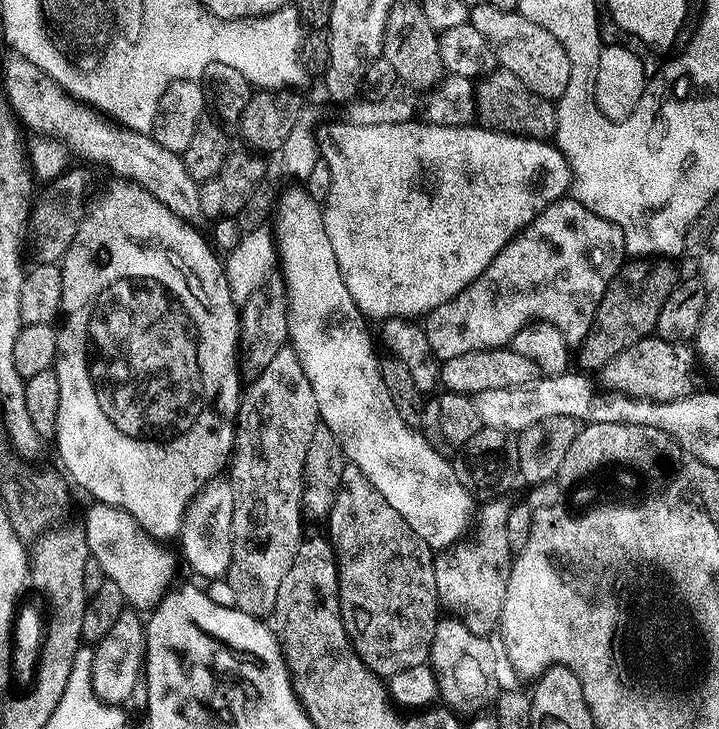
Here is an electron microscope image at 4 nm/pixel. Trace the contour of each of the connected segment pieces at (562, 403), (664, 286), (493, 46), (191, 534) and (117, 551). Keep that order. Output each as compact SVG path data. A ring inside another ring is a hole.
M569 370L560 376L544 376L521 388L506 390L482 390L471 397L474 410L485 428L500 428L503 432L519 434L534 428L541 420L551 416L575 416L583 418L592 408L592 386L579 371Z
M636 258L631 262L625 263L624 267L616 273L616 277L608 283L606 294L596 311L596 322L588 337L584 339L580 352L581 369L599 369L605 363L606 358L611 358L625 351L628 347L634 346L640 339L651 337L656 330L658 314L670 298L670 294L681 283L680 268L672 258Z
M485 4L470 9L470 22L474 30L478 30L482 38L486 38L490 50L496 56L497 65L510 70L510 74L514 74L514 78L518 78L530 91L553 102L559 101L560 96L566 94L566 86L570 86L570 58L566 58L562 42L558 42L558 38L554 38L550 30L542 30L542 26L530 22L525 16L520 15L519 11L507 12L498 6Z
M213 478L197 492L196 497L188 503L188 509L184 511L184 517L180 523L180 535L178 543L184 551L193 570L200 576L205 576L205 581L211 582L227 577L230 558L232 557L232 523L234 522L234 490L231 479Z
M96 502L82 521L82 527L86 534L90 556L98 560L107 579L112 580L114 586L118 586L118 590L122 590L125 601L136 610L155 609L173 587L172 575L176 572L176 560L172 557L171 550L163 548L164 544L159 539L150 535L129 512L117 508L112 502Z

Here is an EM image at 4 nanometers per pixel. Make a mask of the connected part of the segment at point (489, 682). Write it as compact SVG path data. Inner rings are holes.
M444 618L437 623L434 630L430 667L432 675L436 677L439 699L449 709L474 707L476 700L472 695L475 692L481 692L489 698L497 695L496 652L492 649L490 641L491 639L474 634L461 620Z

